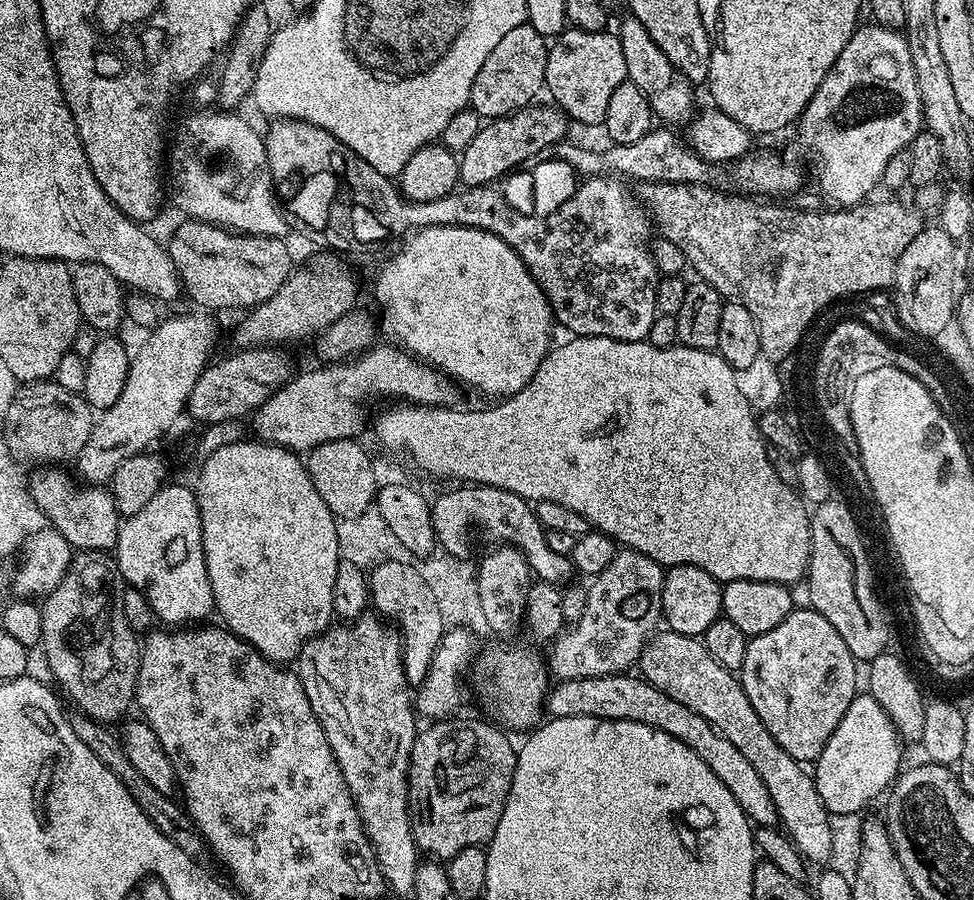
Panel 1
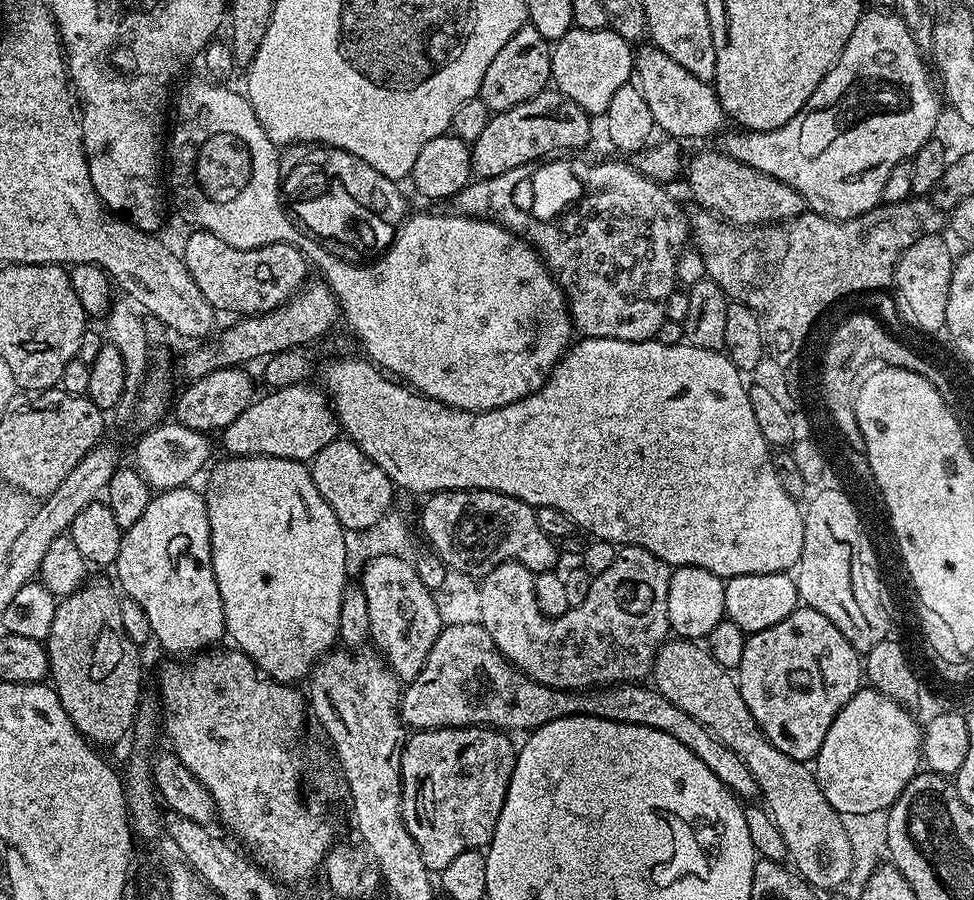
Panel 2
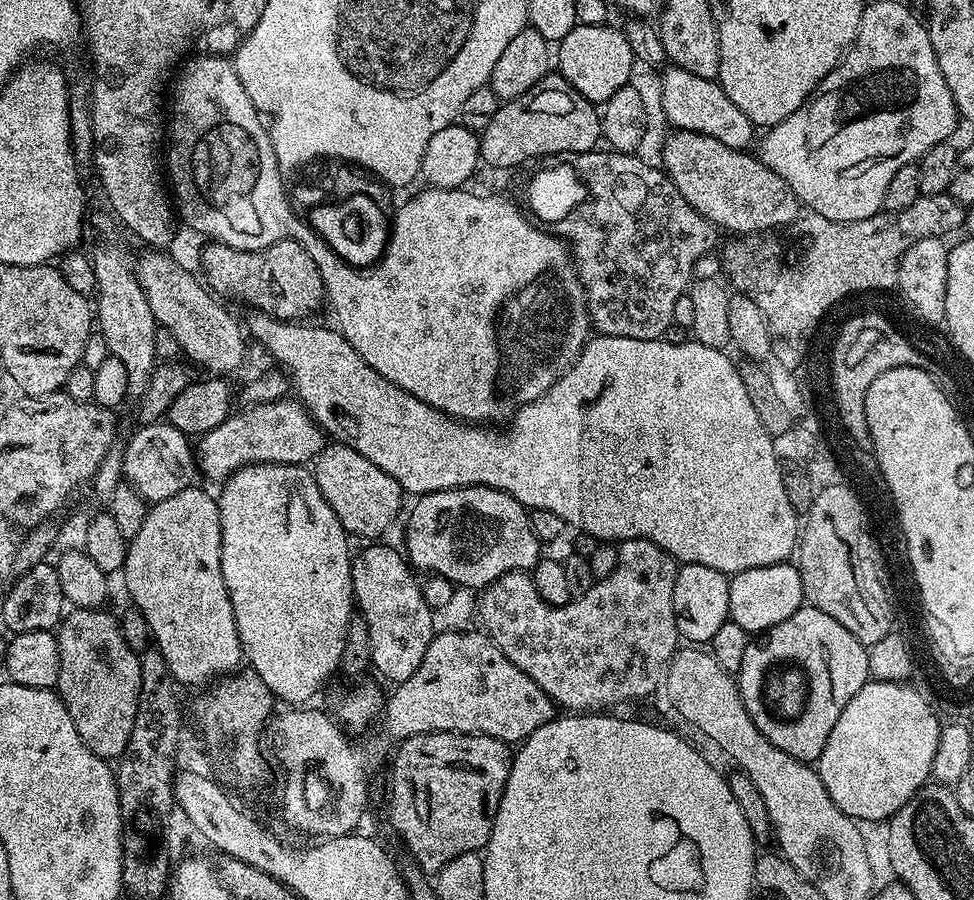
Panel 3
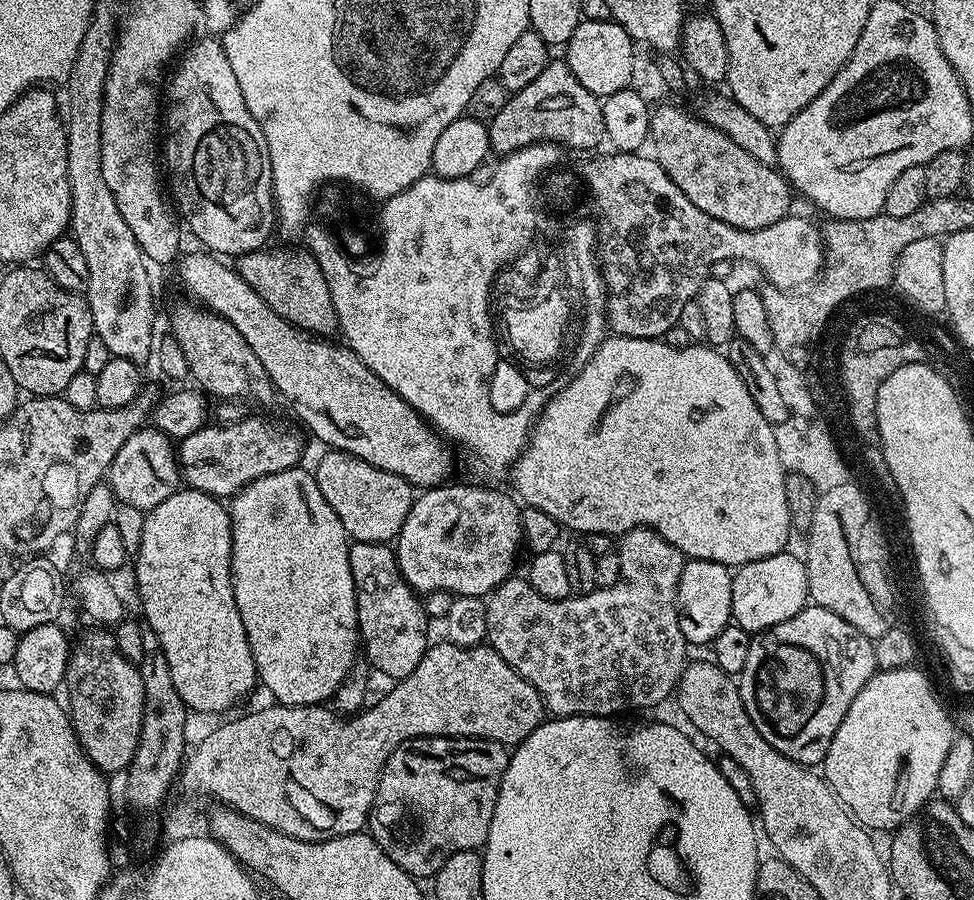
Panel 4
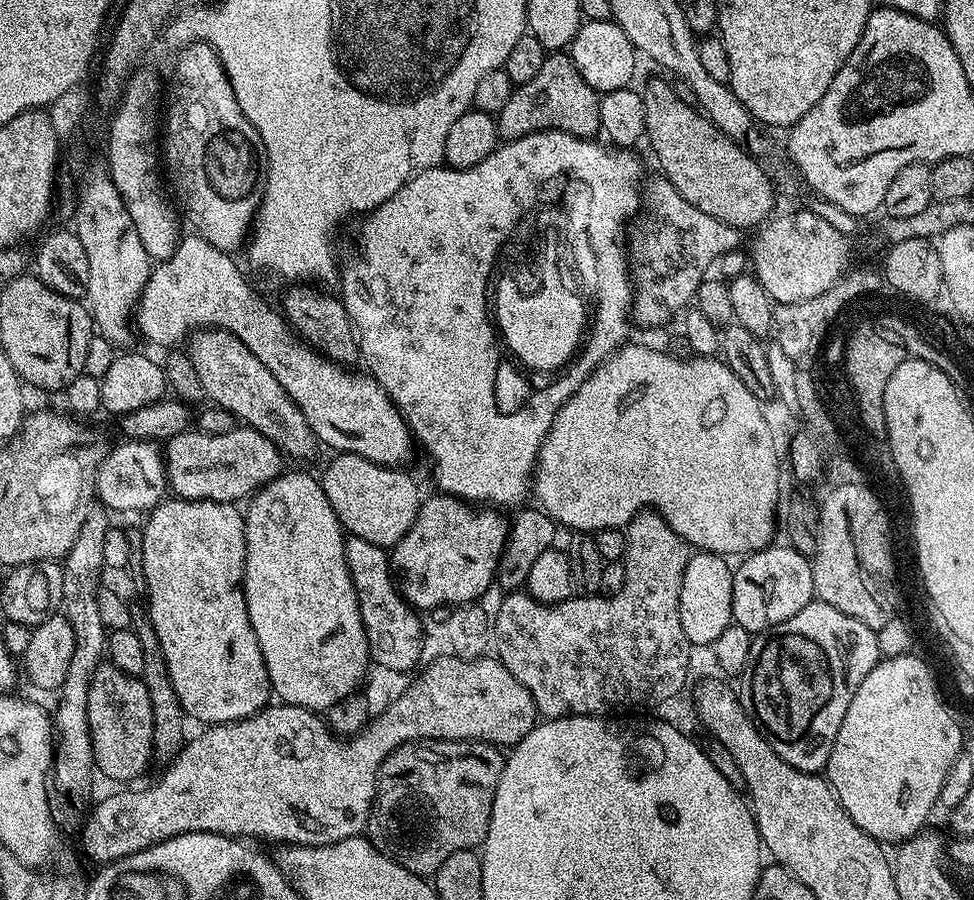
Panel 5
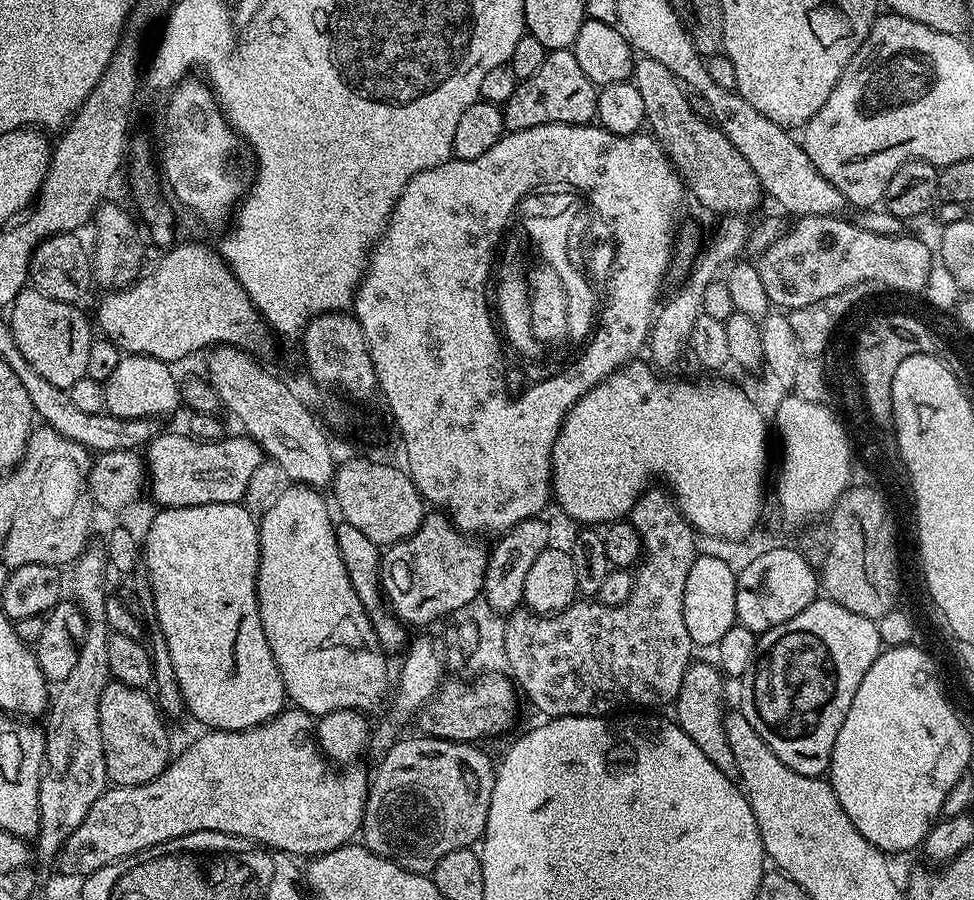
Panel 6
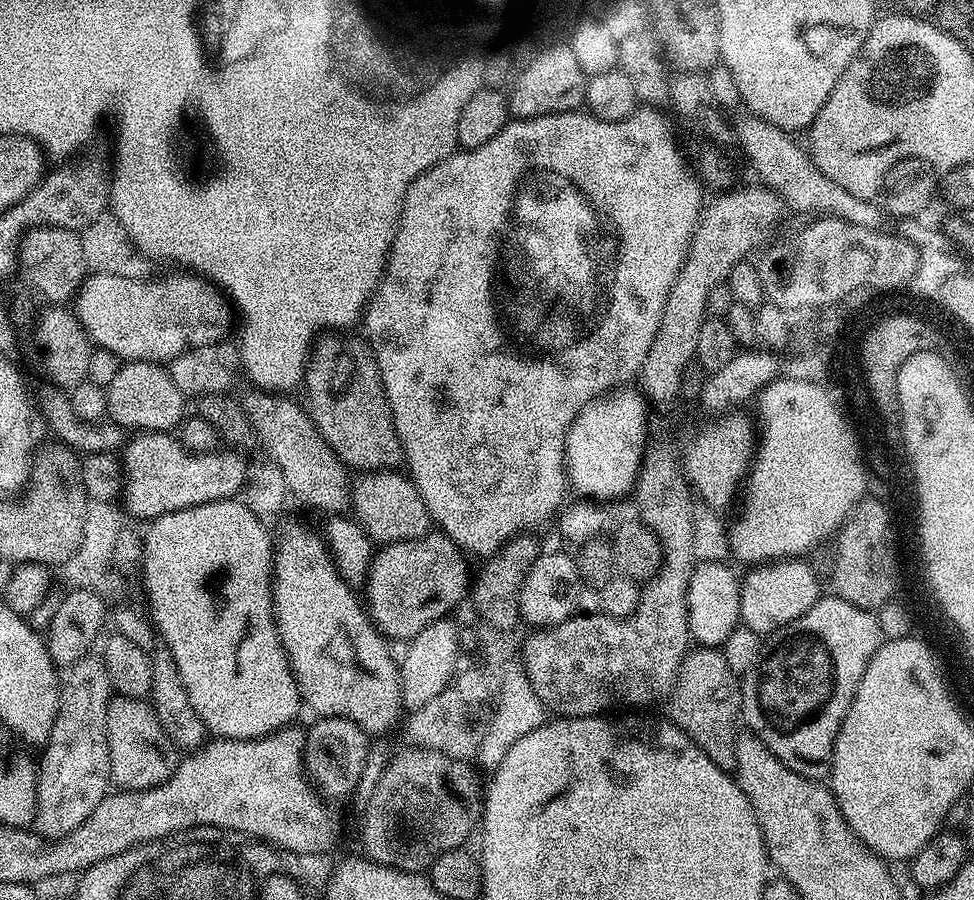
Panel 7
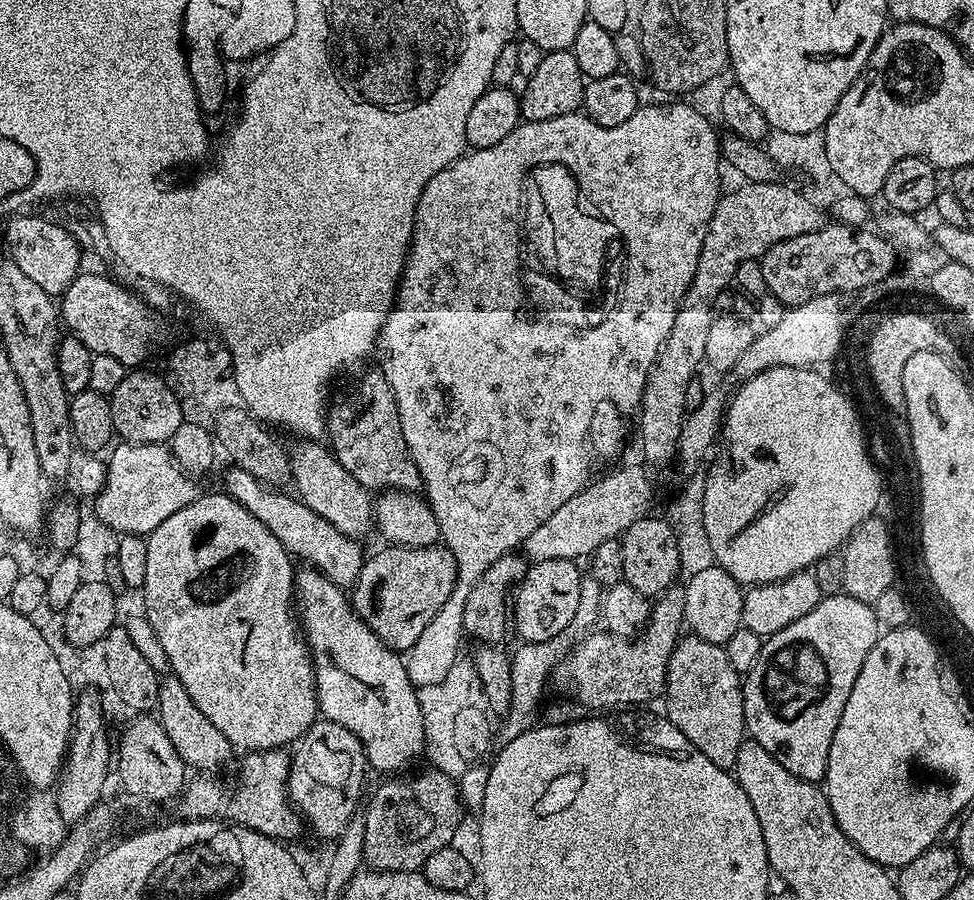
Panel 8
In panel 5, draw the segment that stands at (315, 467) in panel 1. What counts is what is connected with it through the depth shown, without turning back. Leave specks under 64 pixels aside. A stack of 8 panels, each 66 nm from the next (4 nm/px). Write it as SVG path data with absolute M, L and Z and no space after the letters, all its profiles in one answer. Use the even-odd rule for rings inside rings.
M342 452L333 455L333 460L324 468L324 476L319 477L322 490L340 520L340 527L349 537L357 536L385 550L395 548L396 543L414 526L414 518L422 503L420 488L410 477L396 466L376 464L373 460L362 458L353 452Z

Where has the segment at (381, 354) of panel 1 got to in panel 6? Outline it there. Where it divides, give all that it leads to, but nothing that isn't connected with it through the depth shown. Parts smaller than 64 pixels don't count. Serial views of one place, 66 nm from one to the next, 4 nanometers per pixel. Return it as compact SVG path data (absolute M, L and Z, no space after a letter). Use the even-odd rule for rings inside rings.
M161 431L160 436L150 441L146 449L146 476L157 505L181 508L241 503L254 470L266 461L260 445L247 434L228 434L223 440L194 440L180 432Z

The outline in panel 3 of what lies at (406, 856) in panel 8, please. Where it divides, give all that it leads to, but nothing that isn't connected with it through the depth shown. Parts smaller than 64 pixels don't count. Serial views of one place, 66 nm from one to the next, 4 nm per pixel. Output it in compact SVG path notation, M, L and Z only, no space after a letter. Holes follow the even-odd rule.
M423 732L399 741L392 760L392 793L388 796L388 820L412 851L415 867L435 874L463 852L480 852L492 833L494 818L502 802L504 787L512 769L513 749L498 738L467 736L461 732Z

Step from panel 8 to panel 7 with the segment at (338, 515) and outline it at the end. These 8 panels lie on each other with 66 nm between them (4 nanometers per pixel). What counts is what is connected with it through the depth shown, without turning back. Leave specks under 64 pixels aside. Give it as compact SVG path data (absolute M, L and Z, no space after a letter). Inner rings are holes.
M252 390L242 400L244 413L252 423L255 439L268 451L267 459L277 464L286 478L286 486L293 497L326 514L344 514L349 511L352 484L349 469L330 450L330 446L318 434L312 417L303 407L288 400L287 395L273 394L263 390Z

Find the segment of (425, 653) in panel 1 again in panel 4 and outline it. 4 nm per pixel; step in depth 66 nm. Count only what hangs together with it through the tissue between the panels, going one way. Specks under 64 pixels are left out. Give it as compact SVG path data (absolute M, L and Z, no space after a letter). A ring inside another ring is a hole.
M355 541L348 550L351 577L356 590L356 612L359 614L361 641L366 646L369 665L389 680L404 679L425 656L427 622L423 601L401 578L395 551L385 544Z

